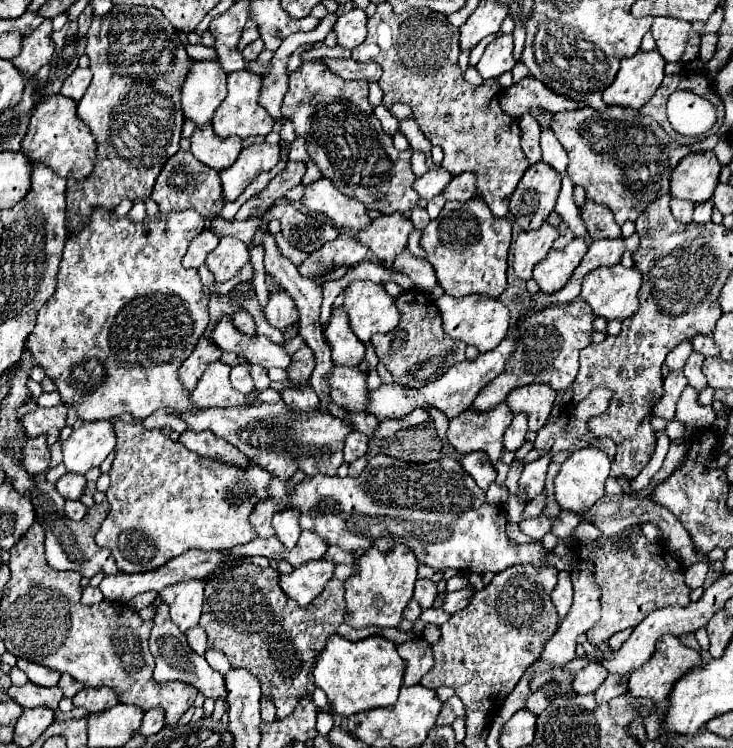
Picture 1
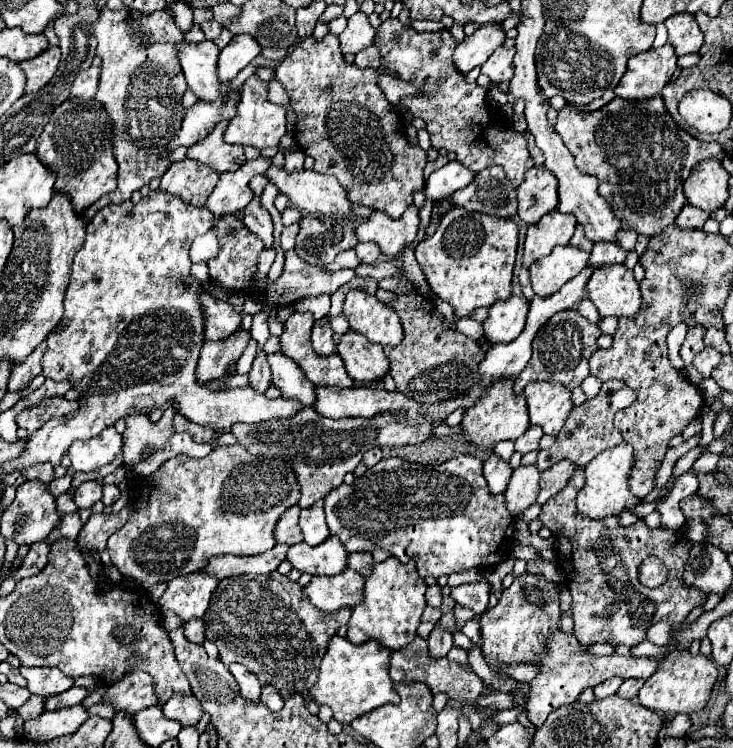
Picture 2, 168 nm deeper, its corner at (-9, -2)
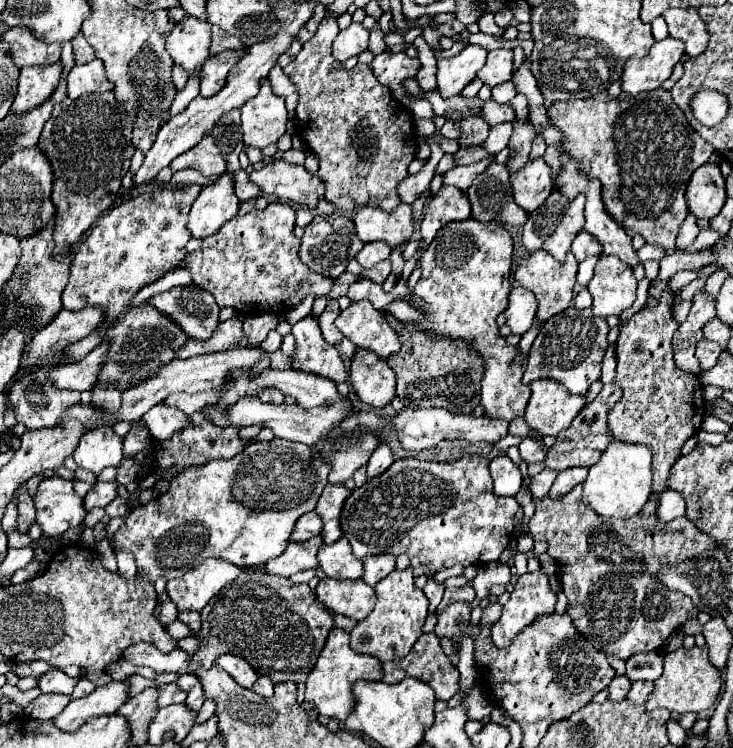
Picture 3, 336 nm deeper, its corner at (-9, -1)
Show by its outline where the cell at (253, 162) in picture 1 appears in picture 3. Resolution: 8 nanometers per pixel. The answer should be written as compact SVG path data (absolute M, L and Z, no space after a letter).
M224 173L216 183L202 187L198 199L194 201L188 217L188 229L192 237L214 235L228 219L232 219L240 209L240 201L234 195L234 175Z

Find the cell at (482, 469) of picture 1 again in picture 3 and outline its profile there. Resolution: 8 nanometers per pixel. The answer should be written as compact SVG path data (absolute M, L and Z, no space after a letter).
M498 455L490 461L490 473L494 479L494 493L514 497L522 485L522 475L518 465L514 465L506 455Z

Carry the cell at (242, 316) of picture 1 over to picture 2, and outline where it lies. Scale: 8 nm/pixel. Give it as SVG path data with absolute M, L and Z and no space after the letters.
M258 350L248 378L250 378L250 386L254 390L262 392L262 394L272 386L272 372L270 372L270 368L266 368L266 354L264 354L264 350Z

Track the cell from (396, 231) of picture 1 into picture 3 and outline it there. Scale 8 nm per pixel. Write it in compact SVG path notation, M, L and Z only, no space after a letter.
M402 203L394 213L386 213L378 207L362 207L354 215L354 225L364 243L386 241L390 247L406 243L416 231L412 207L406 203Z

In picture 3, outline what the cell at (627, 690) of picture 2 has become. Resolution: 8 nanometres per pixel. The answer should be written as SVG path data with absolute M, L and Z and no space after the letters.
M632 681L632 687L630 687L626 699L640 705L640 703L646 701L650 691L652 691L652 681Z

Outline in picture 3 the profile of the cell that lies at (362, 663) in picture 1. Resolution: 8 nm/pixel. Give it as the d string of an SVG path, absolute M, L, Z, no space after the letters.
M332 629L326 639L326 645L316 661L316 667L312 669L312 673L306 679L306 701L310 705L314 705L314 709L320 715L328 715L328 717L336 717L338 721L344 721L356 707L356 699L352 693L354 683L360 679L380 681L382 677L384 677L384 671L382 671L382 663L378 659L352 651L348 645L348 633L342 629Z

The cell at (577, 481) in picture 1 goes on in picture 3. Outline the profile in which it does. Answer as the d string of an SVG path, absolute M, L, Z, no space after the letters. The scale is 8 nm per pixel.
M612 441L602 453L600 461L590 467L584 481L582 501L604 517L632 517L638 515L652 493L652 451L646 445Z

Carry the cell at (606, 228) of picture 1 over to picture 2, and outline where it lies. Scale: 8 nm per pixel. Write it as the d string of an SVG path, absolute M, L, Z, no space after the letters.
M620 230L618 232L618 246L622 246L624 250L634 250L638 234L634 230Z

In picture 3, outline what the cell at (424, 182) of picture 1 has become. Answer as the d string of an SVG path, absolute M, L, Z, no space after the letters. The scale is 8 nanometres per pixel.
M492 157L484 159L484 161L478 161L478 163L472 163L472 165L454 167L448 173L442 175L442 181L444 181L444 185L454 185L454 187L458 187L462 191L468 191L468 187L478 177L478 173L482 173L490 163L492 163Z

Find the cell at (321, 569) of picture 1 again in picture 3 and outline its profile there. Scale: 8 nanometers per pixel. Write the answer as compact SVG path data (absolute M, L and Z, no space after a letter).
M324 577L316 587L316 597L328 611L352 617L356 621L368 617L376 603L374 589L366 585L362 579L340 581Z

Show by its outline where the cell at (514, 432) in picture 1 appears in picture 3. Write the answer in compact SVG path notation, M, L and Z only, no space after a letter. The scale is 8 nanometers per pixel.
M526 437L526 439L522 439L522 443L518 447L520 447L520 455L526 463L544 461L544 457L546 457L546 447L544 447L542 439L538 439L538 437Z

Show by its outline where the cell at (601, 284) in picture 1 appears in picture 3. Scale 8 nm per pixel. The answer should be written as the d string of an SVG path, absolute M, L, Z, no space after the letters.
M600 255L594 277L588 283L588 291L594 299L594 315L606 319L632 307L636 299L636 283L638 281L626 263L608 255Z

